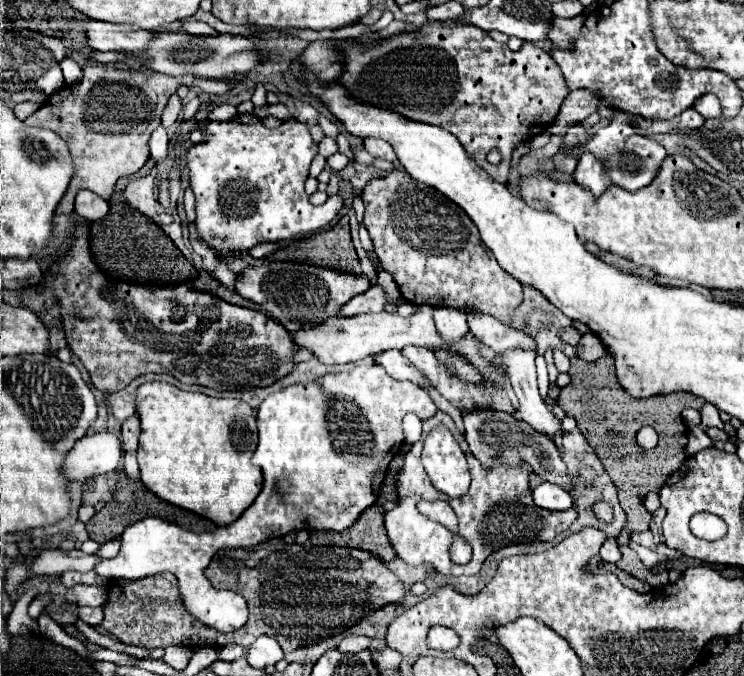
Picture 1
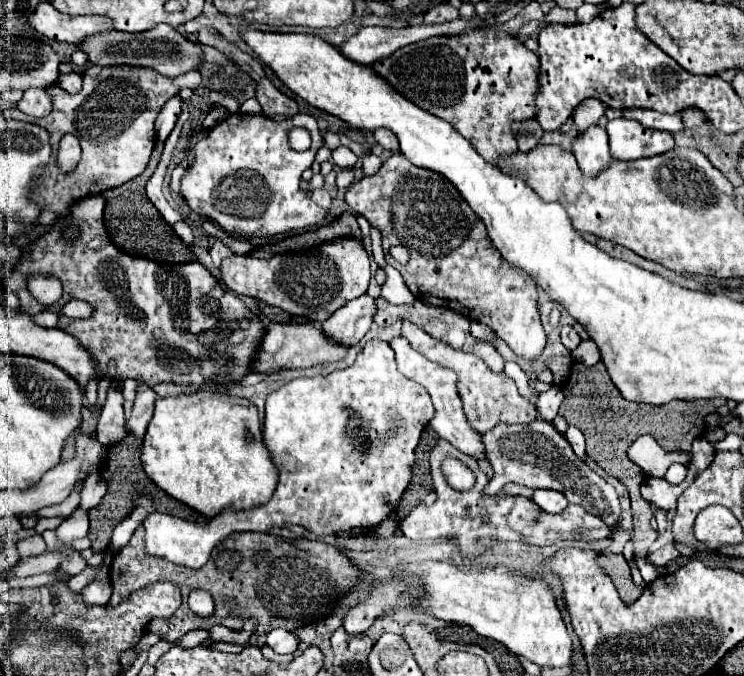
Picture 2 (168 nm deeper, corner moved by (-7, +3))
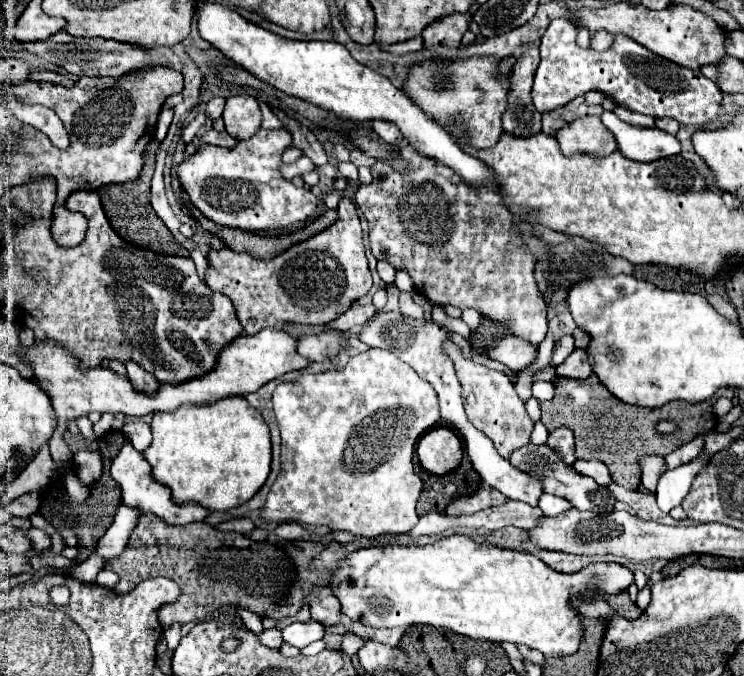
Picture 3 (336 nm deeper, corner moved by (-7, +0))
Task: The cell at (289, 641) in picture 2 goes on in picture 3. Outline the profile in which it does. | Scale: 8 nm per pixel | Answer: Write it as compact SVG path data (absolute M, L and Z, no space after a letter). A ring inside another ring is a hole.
M315 620L305 622L305 624L295 622L295 624L289 624L287 628L281 630L283 642L287 642L287 644L299 648L299 650L305 648L307 644L315 642L315 640L321 640L323 636L325 636L325 628Z

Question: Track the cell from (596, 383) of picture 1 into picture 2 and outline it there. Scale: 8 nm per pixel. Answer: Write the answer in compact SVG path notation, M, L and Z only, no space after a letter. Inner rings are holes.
M573 363L571 367L571 377L563 385L563 403L559 409L559 415L565 417L565 421L577 429L583 431L587 439L587 455L605 469L611 477L619 479L631 497L631 509L633 509L633 533L631 541L635 543L635 553L641 555L643 559L647 557L649 545L655 541L657 531L649 525L653 511L651 505L645 503L645 499L639 493L639 487L645 479L645 473L627 459L627 447L643 433L653 433L653 437L659 441L659 445L667 451L673 449L683 449L689 451L691 443L705 433L705 417L711 411L717 411L719 405L725 401L673 401L667 405L639 405L639 403L629 403L621 397L619 389L613 385L609 379L605 365L597 363L593 367L587 367L583 363Z

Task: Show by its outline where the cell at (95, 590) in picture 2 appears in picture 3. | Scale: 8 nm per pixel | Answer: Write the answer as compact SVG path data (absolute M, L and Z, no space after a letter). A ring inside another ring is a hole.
M101 570L101 572L97 574L95 584L101 586L101 588L107 588L107 590L113 590L113 588L117 586L117 576L115 576L115 572L111 572L111 570Z

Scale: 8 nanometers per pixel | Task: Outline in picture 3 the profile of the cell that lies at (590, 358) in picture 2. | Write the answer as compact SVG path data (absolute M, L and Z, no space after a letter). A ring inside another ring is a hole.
M575 350L559 368L557 368L557 374L563 376L563 378L587 378L591 376L593 368L587 360L587 350Z

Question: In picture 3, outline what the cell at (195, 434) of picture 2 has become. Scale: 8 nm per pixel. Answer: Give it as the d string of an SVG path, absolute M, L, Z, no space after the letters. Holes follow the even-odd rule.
M227 396L203 406L181 406L173 412L155 412L151 420L153 442L143 452L151 466L153 480L171 488L175 504L195 502L207 510L231 510L249 502L265 484L271 472L271 438L269 428L257 408L243 396Z

